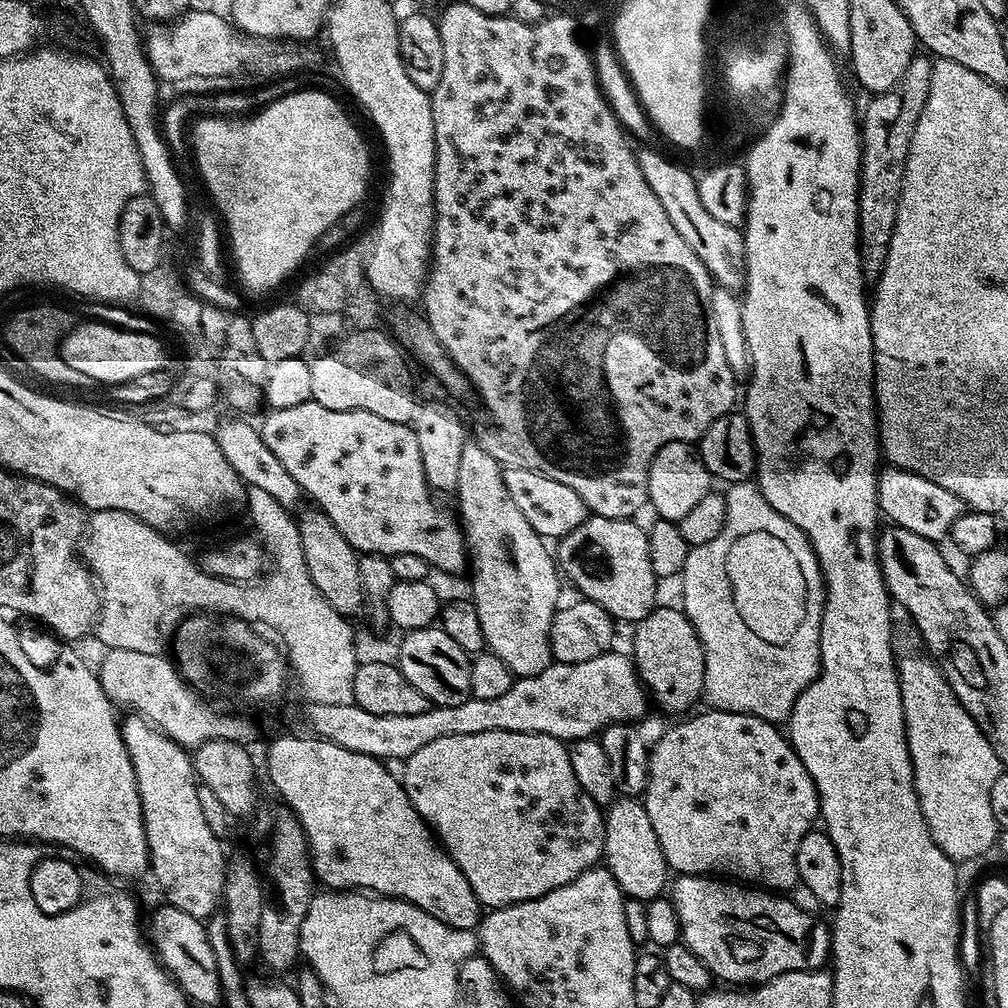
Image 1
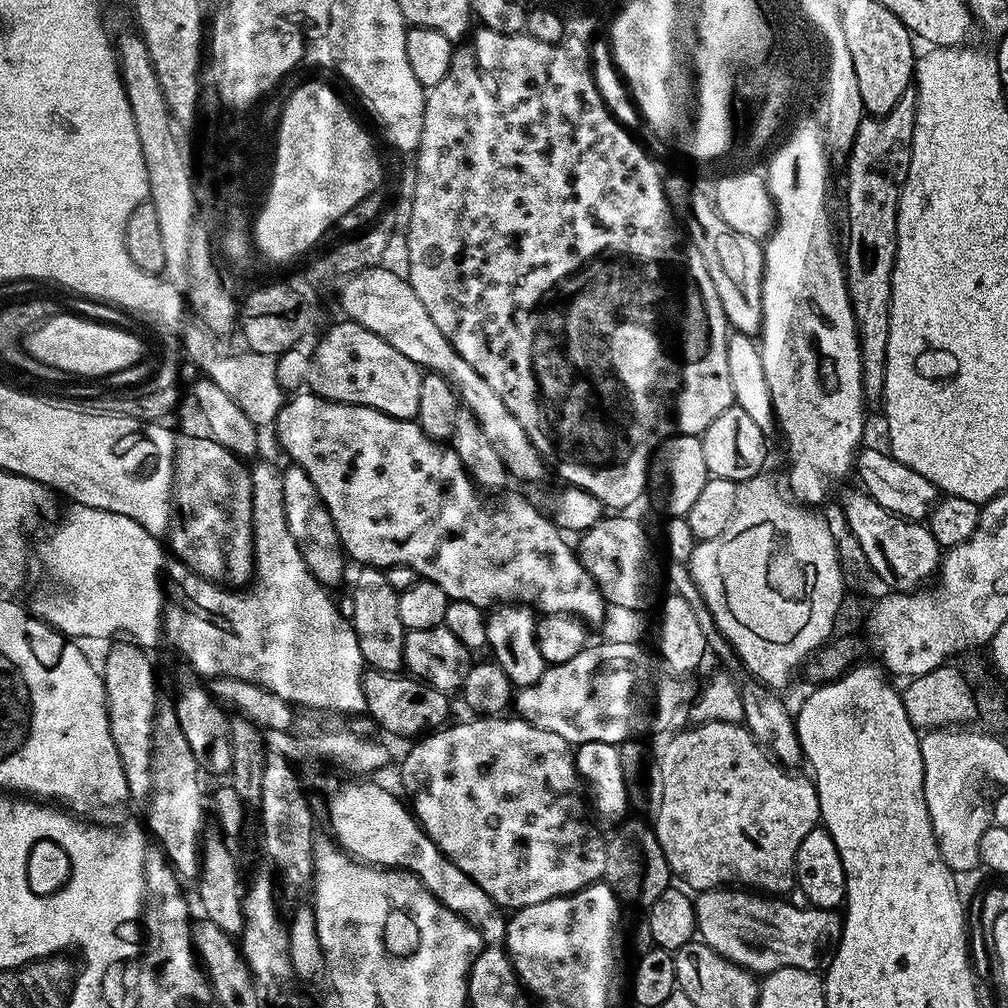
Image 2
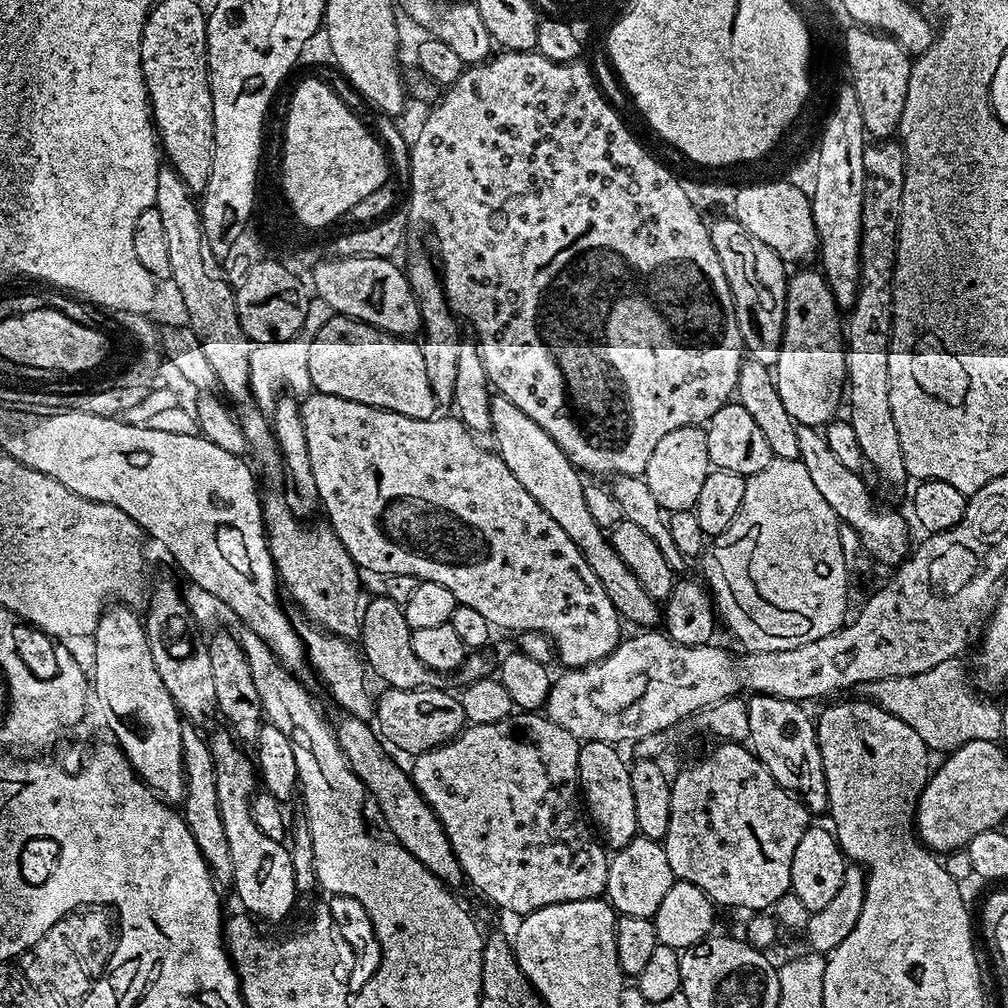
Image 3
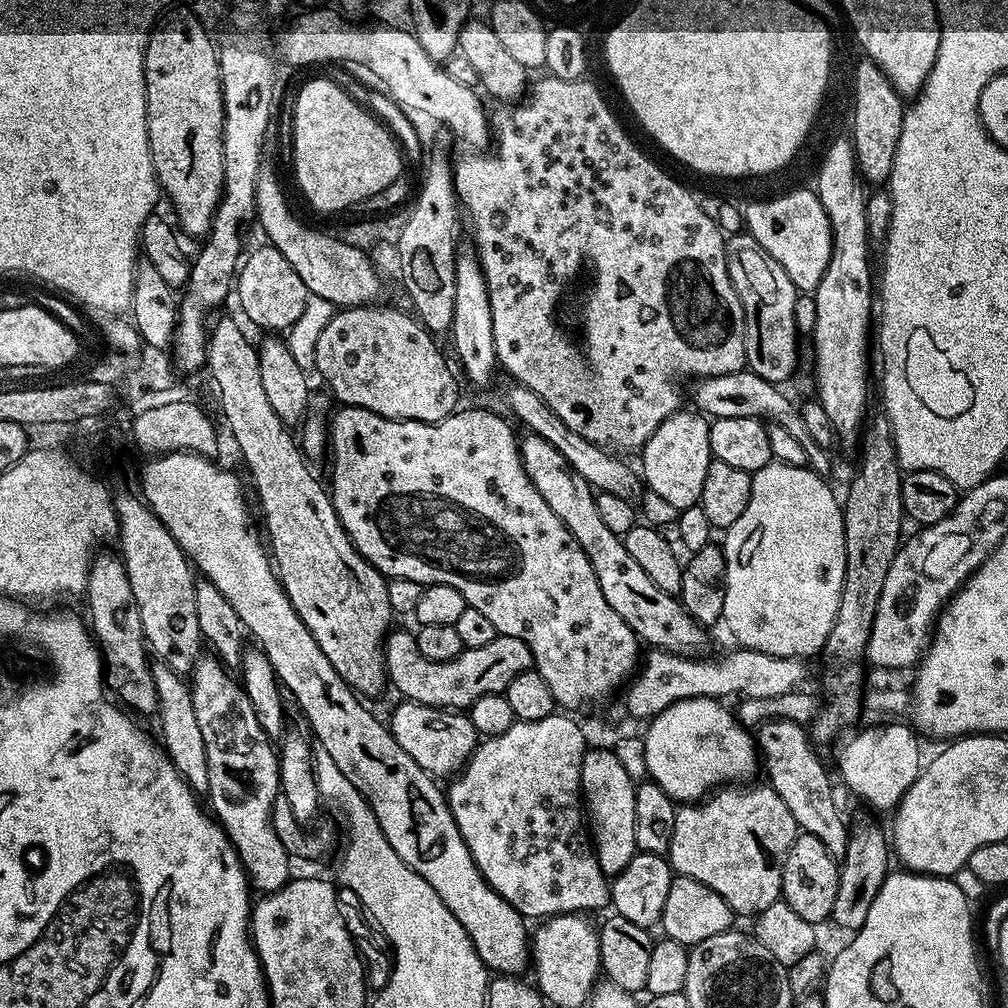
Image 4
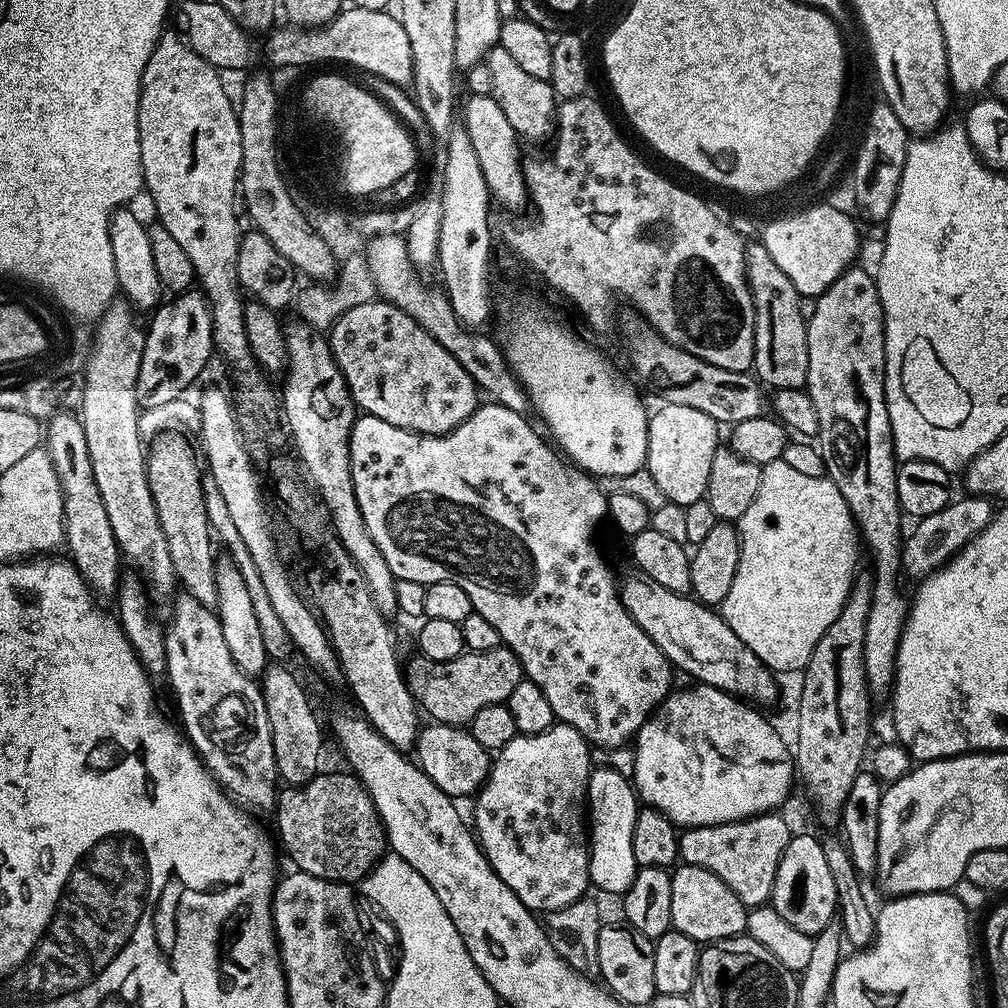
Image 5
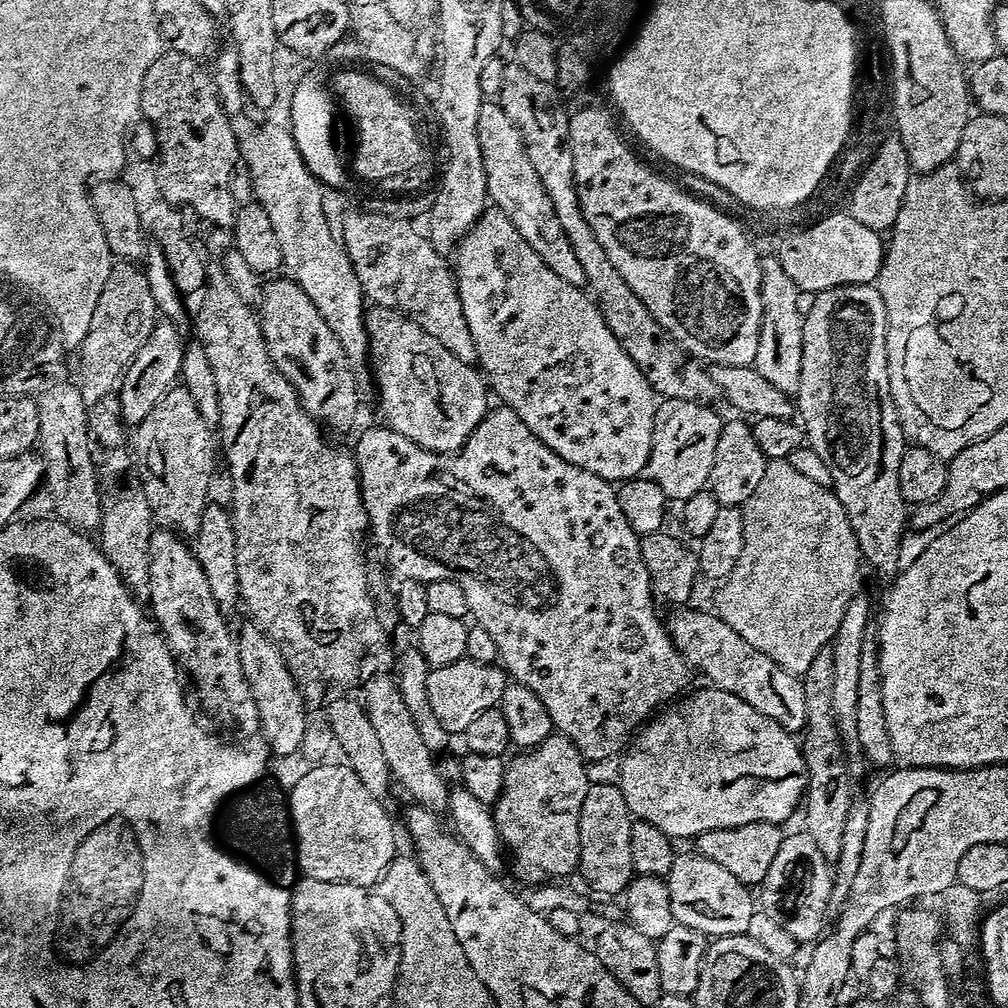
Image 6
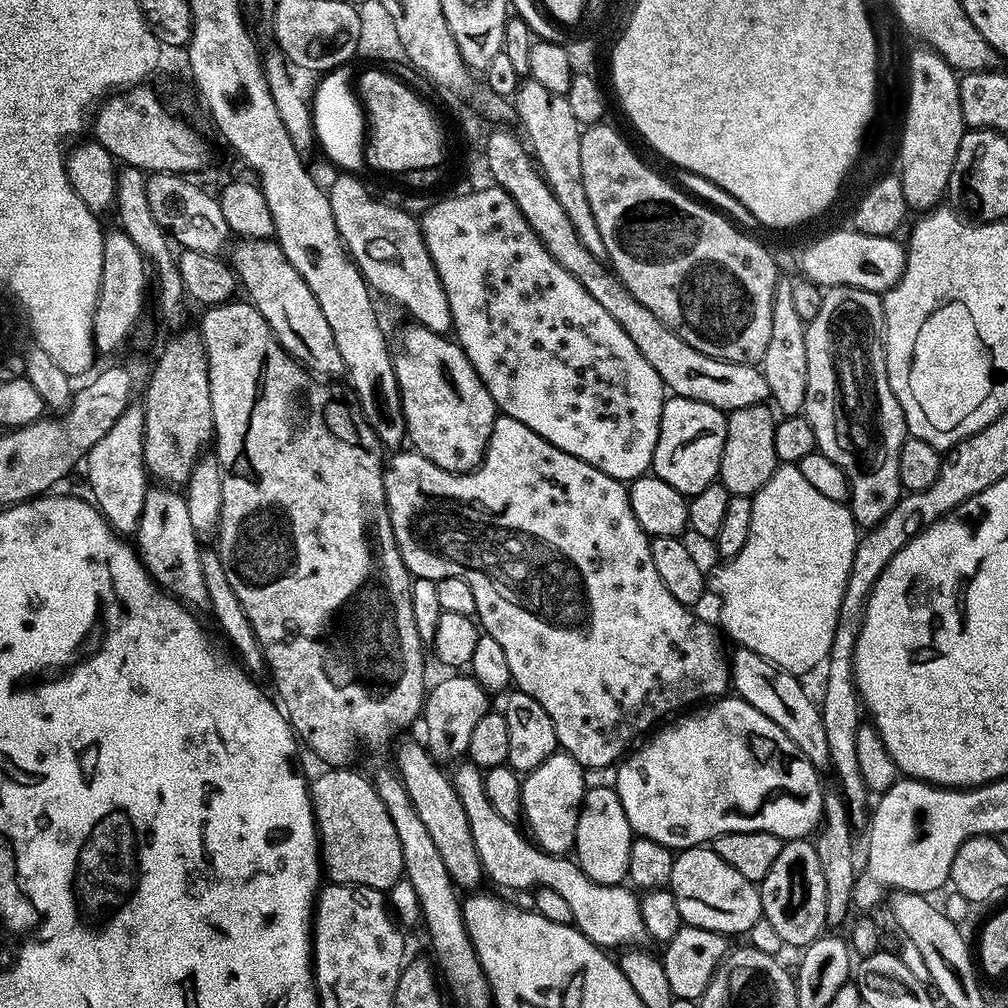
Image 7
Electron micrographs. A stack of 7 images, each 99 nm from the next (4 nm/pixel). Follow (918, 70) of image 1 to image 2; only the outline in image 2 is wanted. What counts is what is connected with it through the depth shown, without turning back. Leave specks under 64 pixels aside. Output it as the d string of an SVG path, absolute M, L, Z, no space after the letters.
M910 86L894 102L894 110L885 116L865 115L854 134L848 160L848 189L844 192L844 204L848 207L848 248L843 249L844 273L848 275L850 306L854 310L854 322L860 339L862 358L862 382L864 395L869 401L879 401L884 394L886 382L886 342L890 340L890 302L892 301L892 275L896 265L896 239L898 238L898 206L900 191L910 170L914 126L916 125L916 90Z

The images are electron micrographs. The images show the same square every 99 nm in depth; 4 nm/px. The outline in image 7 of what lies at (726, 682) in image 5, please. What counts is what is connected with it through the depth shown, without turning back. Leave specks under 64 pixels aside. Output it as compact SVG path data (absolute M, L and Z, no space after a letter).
M737 647L735 651L729 657L729 679L733 691L748 705L752 705L760 713L766 714L766 718L770 718L770 722L782 726L782 730L788 735L790 742L794 742L794 746L798 746L798 750L802 750L802 754L817 770L827 769L829 767L828 747L826 746L826 730L822 726L822 714L819 707L810 701L802 691L799 679L793 673L777 667L776 664L762 658L749 648Z

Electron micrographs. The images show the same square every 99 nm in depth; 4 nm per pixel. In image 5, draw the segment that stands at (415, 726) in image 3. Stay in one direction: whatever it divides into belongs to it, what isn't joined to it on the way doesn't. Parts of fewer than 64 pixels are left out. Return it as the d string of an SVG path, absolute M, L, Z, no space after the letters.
M428 722L428 725L419 729L414 745L415 763L442 790L447 796L459 798L459 796L471 797L479 792L481 786L488 778L488 772L492 769L493 757L488 749L484 748L467 727L454 724L438 724Z

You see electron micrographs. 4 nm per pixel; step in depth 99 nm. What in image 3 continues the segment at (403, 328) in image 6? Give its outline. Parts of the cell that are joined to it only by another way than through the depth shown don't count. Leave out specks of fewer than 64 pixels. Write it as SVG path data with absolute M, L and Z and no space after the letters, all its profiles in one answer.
M334 314L311 339L310 382L316 392L419 420L431 420L437 415L436 391L432 389L420 344L415 339L392 336L339 314Z

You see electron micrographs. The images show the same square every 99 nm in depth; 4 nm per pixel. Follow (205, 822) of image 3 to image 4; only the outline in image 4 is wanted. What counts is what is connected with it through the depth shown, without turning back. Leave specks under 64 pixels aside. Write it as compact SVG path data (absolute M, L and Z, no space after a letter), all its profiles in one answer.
M159 662L152 664L152 677L158 696L159 739L162 747L192 791L197 794L207 793L210 770L206 766L206 744L202 742L202 729L198 727L198 717L194 714L194 698L189 681L181 673L170 670L170 666Z

